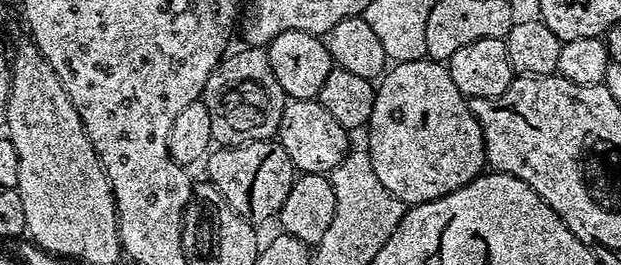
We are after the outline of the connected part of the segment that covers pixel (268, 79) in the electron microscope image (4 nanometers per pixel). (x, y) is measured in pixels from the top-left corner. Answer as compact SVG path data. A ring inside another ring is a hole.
M261 47L240 48L226 52L221 58L217 68L211 71L203 94L211 115L211 135L221 147L276 138L287 100L279 79L275 79L275 71L271 71L268 52Z

